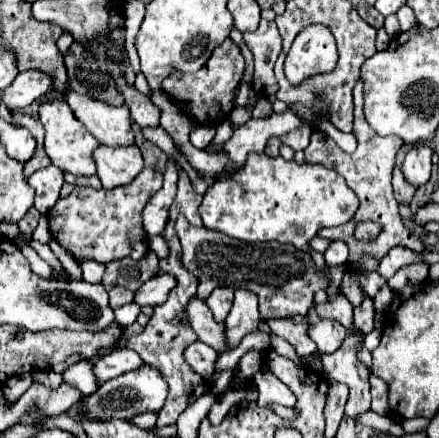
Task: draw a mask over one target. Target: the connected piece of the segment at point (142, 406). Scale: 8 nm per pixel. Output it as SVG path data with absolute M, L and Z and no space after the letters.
M139 366L137 370L107 380L105 384L99 386L95 394L85 396L83 402L87 404L89 420L109 420L109 418L129 420L143 412L159 412L161 406L165 404L165 398L167 398L167 386L165 380L161 378L161 372L157 372L157 368L153 366Z

